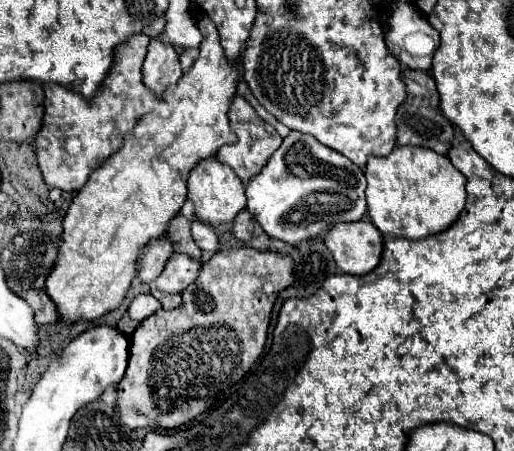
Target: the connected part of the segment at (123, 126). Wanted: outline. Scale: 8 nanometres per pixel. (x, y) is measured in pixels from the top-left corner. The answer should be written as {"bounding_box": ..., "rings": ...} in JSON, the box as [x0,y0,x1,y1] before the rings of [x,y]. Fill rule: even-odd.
{"bounding_box":[34,33,164,191],"rings":[[[140,33],[122,43],[120,49],[116,47],[110,75],[104,79],[104,85],[94,99],[84,99],[82,95],[76,95],[58,83],[44,85],[46,115],[34,143],[42,177],[50,189],[58,187],[62,191],[80,191],[90,173],[122,147],[124,140],[118,139],[123,138],[120,133],[130,133],[142,115],[164,105],[162,99],[142,83],[142,63],[148,41],[150,37]]]}

